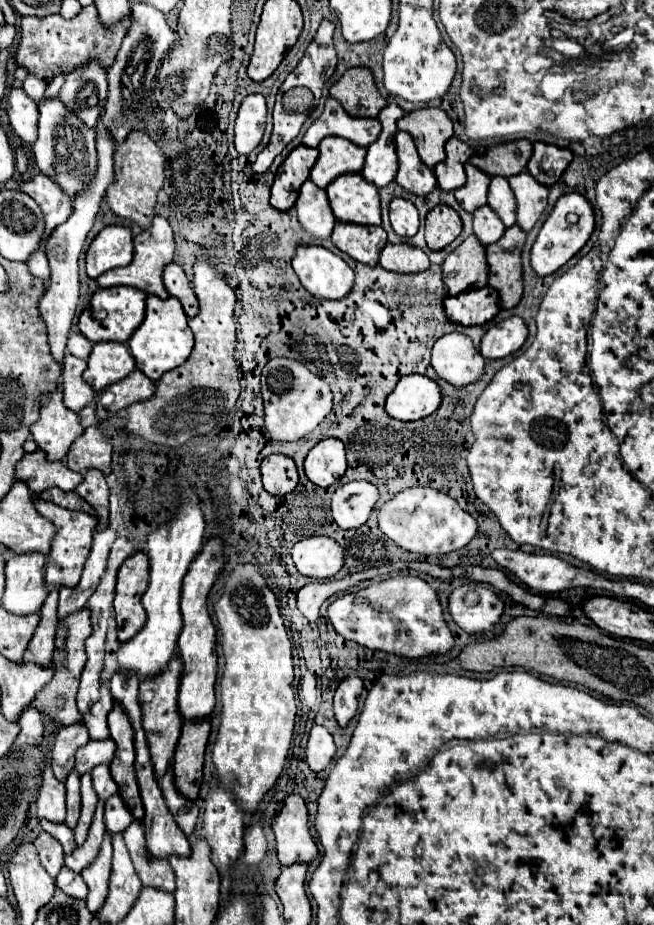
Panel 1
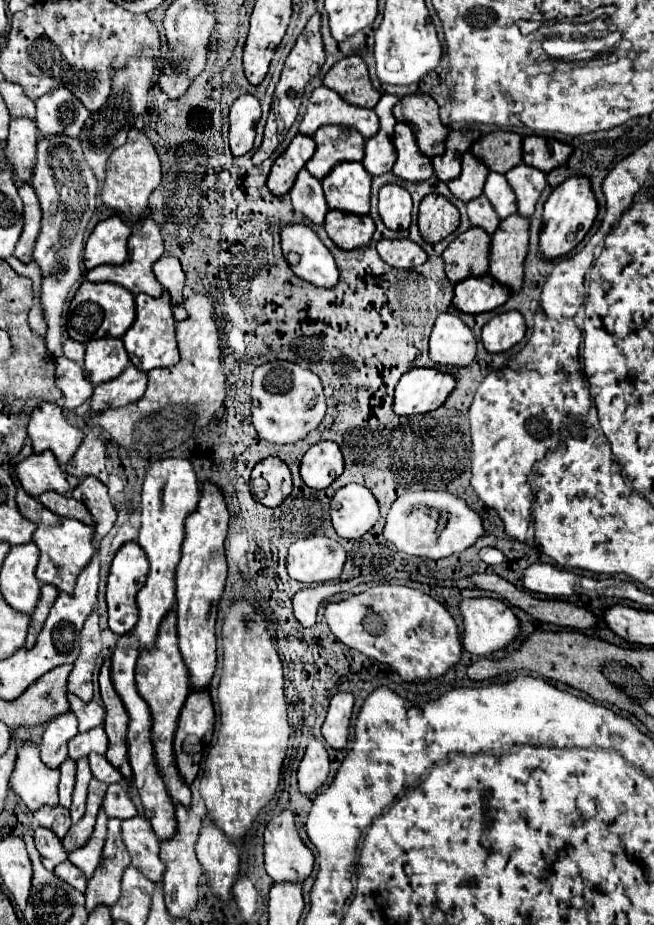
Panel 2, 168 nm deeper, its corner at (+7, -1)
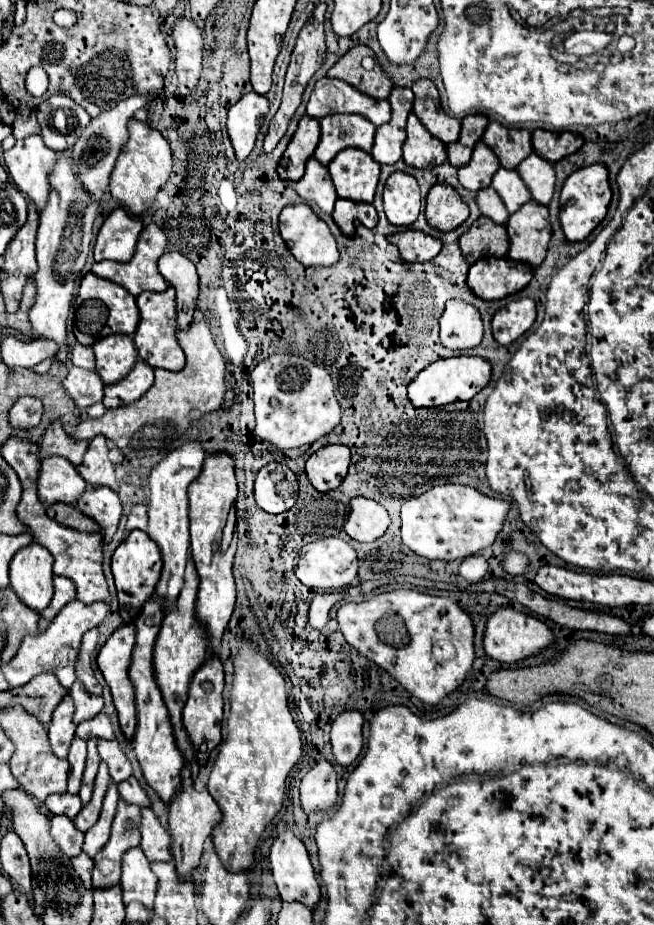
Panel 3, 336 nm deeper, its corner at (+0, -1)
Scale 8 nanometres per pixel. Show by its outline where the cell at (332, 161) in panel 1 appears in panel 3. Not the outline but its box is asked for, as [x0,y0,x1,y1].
[315,115,375,163]

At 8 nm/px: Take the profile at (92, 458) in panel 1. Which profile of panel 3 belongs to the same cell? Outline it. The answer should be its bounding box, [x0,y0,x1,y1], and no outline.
[77,435,119,491]

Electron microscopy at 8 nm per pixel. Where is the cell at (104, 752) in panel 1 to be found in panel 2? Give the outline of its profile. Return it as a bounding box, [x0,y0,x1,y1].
[68,727,108,761]

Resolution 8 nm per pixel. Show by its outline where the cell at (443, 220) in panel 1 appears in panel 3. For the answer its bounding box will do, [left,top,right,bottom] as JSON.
[425,185,469,231]

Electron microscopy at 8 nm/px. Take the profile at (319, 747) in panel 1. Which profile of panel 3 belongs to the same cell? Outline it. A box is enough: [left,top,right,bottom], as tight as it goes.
[301,759,337,811]

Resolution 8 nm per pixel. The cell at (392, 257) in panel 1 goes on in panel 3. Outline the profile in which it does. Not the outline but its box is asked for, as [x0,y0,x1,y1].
[387,229,443,263]

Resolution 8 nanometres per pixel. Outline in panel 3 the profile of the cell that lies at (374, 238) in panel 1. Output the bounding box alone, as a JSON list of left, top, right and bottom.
[333,199,377,237]

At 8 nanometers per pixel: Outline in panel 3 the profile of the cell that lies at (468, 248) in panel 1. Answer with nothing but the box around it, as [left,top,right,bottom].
[459,217,507,265]

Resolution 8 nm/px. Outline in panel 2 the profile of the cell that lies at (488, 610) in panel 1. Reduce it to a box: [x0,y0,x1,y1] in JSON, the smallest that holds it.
[458,597,518,655]

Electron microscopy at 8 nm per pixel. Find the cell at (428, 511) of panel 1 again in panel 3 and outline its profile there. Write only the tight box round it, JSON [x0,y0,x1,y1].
[401,485,509,559]

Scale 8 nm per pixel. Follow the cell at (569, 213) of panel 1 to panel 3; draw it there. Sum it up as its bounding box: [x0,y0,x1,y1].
[561,163,611,241]

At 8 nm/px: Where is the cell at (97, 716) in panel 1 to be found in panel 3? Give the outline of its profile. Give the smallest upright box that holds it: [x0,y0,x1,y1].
[69,681,103,725]

